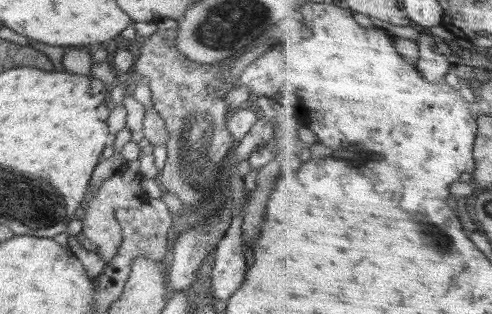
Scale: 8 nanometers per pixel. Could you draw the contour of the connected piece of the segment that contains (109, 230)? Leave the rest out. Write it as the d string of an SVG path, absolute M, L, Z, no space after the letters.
M132 170L125 172L116 172L110 178L98 186L92 199L88 201L86 215L81 220L82 234L94 246L98 246L98 255L107 263L110 263L118 253L119 246L122 243L123 236L121 230L120 212L127 209L135 209L142 206L148 197L145 190L140 185L144 176Z

